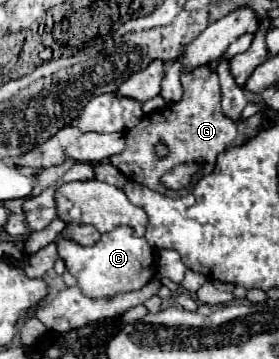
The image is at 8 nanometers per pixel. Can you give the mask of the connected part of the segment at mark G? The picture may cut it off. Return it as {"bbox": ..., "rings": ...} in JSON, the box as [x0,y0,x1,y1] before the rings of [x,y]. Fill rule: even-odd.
{"bbox":[109,67,235,197],"rings":[[[199,67],[191,73],[181,73],[181,85],[183,85],[183,99],[179,103],[171,103],[161,111],[149,113],[143,117],[139,125],[129,129],[125,133],[125,149],[117,155],[111,155],[109,161],[129,179],[137,181],[141,185],[147,185],[149,189],[163,193],[167,197],[181,197],[191,191],[191,185],[181,191],[165,189],[161,183],[161,177],[169,173],[173,167],[183,163],[199,163],[201,169],[193,175],[191,183],[195,183],[205,173],[213,171],[215,159],[221,151],[225,151],[233,139],[235,139],[235,121],[227,119],[221,111],[221,87],[217,73],[209,71],[209,67]],[[159,141],[165,143],[167,153],[161,157],[157,155]]]}

